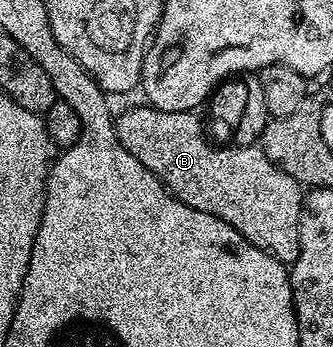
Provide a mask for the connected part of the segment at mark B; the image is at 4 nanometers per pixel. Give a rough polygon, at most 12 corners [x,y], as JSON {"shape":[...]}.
{"shape":[[149,103],[115,134],[172,197],[279,261],[304,186],[255,145],[187,133]]}

